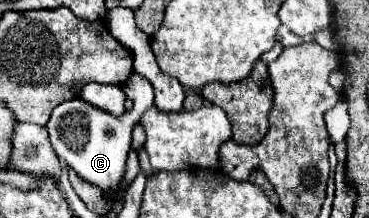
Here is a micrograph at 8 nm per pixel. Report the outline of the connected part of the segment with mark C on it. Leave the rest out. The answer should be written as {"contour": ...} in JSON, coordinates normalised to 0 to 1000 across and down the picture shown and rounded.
{"contour":[[[388,358],[388,450],[371,459],[371,477],[350,514],[333,514],[328,532],[306,532],[220,450],[171,468],[144,505],[127,560],[138,661],[154,716],[182,761],[192,761],[230,835],[263,853],[290,908],[328,917],[333,908],[328,826],[339,798],[344,706],[355,688],[355,606],[360,578],[377,560],[382,523],[409,477],[415,477],[415,394],[409,376],[398,376],[398,358]]]}

